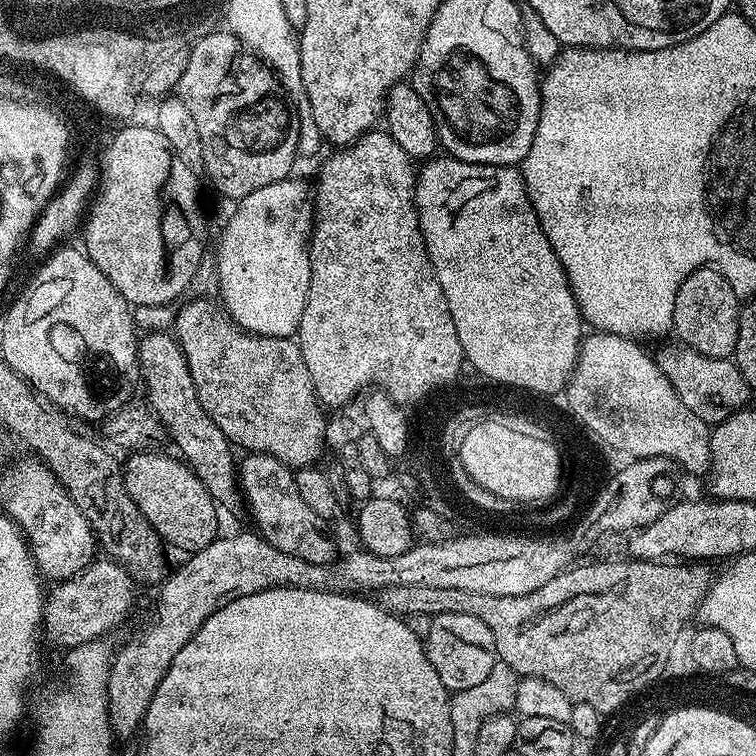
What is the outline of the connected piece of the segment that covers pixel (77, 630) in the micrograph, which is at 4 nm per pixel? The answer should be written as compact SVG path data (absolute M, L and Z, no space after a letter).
M109 558L97 559L83 572L53 588L56 589L53 592L51 589L44 602L42 632L60 650L107 637L111 628L118 627L127 618L138 589L130 573Z

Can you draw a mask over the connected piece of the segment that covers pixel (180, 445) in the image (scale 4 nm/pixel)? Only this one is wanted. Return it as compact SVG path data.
M171 331L148 332L145 336L143 333L138 340L138 355L142 388L143 391L144 388L148 391L146 403L164 424L167 439L176 443L175 451L191 468L192 473L204 483L210 498L221 509L238 511L242 508L242 493L238 483L238 464L235 459L232 461L233 449L222 430L218 430L218 426L210 418L210 414L202 410L202 402L198 402L188 363L175 335Z

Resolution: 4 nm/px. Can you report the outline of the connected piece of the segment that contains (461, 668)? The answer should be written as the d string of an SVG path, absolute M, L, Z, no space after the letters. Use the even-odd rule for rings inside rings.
M447 612L431 617L429 624L428 632L424 634L427 657L449 693L478 686L498 662L493 631L481 619L468 614Z

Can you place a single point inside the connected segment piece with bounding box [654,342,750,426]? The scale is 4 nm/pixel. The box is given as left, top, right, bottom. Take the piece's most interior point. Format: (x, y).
(713, 388)

